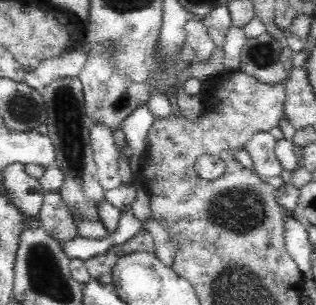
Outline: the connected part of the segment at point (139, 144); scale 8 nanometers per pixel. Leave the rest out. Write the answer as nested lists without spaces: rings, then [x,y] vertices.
[[[141,105],[130,116],[124,118],[121,130],[126,144],[132,149],[132,155],[142,157],[148,144],[148,134],[154,123],[154,115],[147,105]]]

